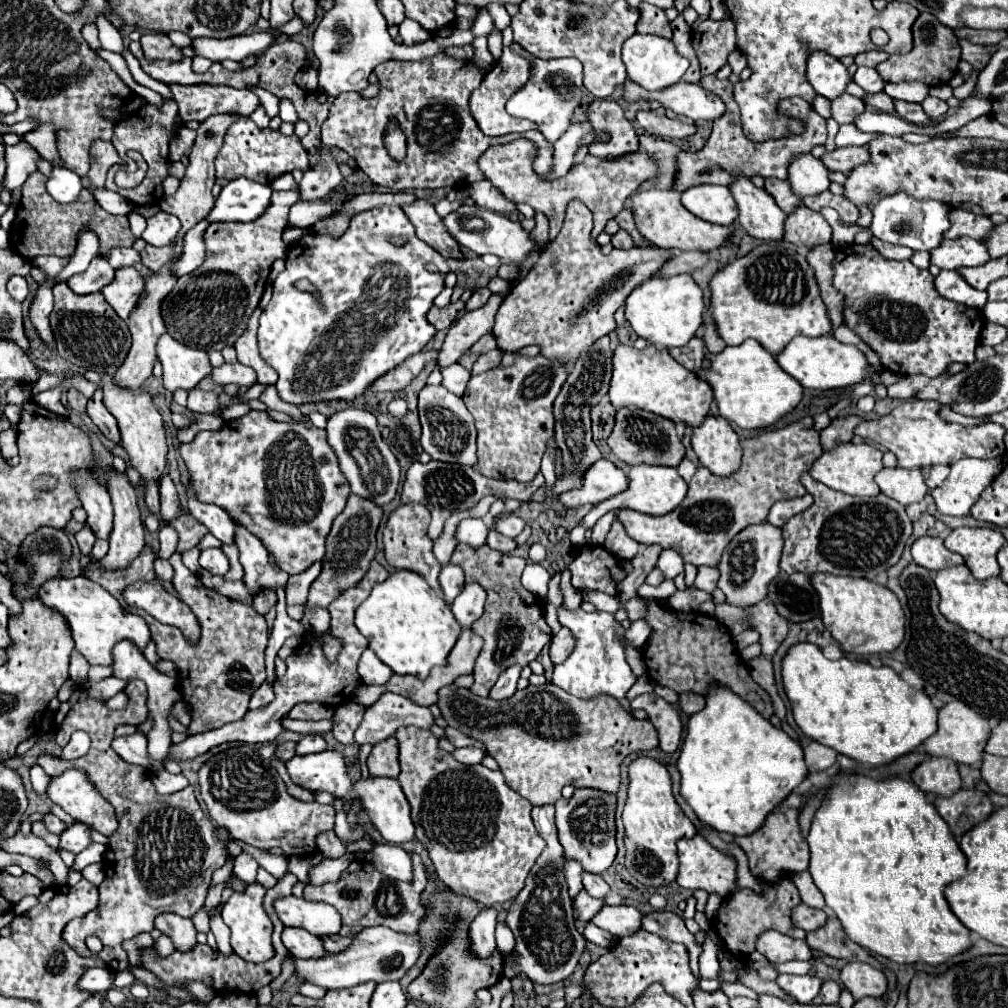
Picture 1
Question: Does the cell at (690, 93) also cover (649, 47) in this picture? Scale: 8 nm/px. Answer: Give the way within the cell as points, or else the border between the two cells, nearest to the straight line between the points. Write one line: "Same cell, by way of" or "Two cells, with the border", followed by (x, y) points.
Two cells, with the border (627, 79), (631, 80), (641, 89), (647, 90), (647, 93), (657, 93), (660, 90), (670, 89), (670, 86), (682, 80)

